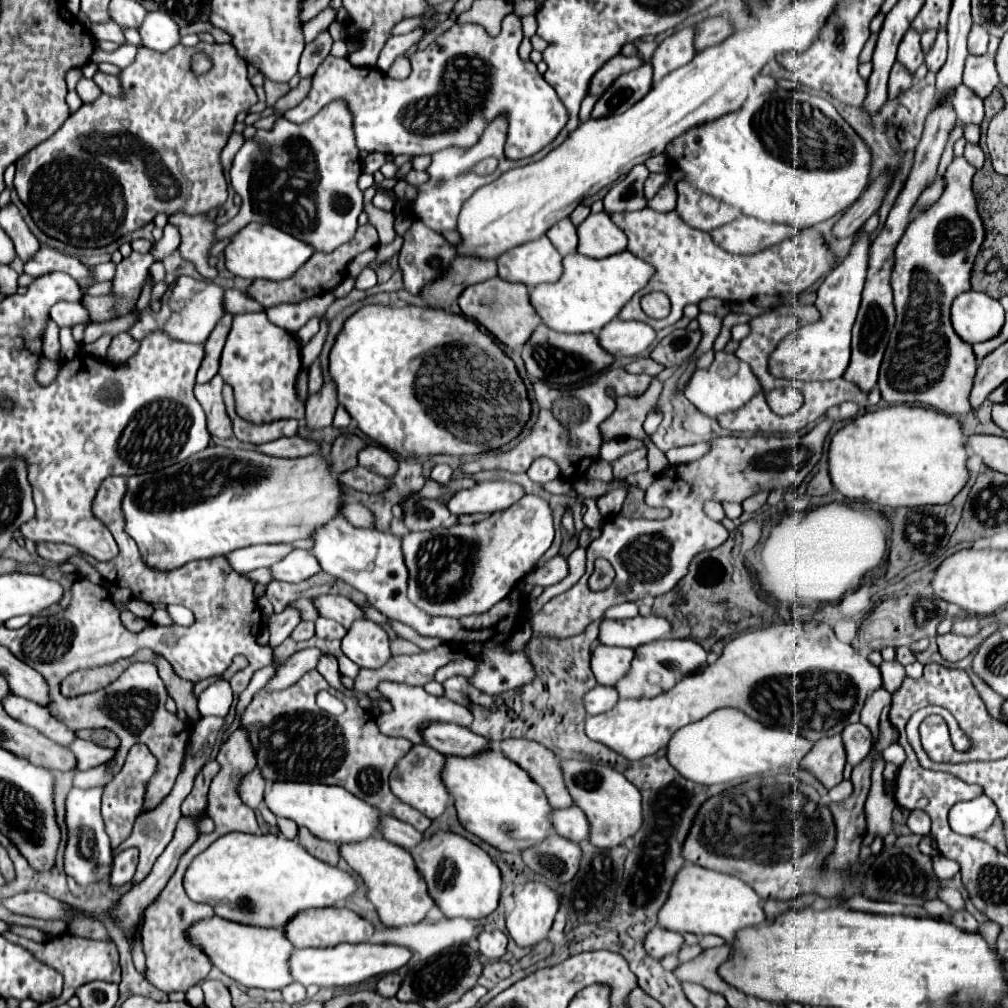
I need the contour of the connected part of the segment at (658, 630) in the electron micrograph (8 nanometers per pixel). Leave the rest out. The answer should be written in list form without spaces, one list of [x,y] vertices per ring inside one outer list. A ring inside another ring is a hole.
[[[635,616],[629,620],[603,620],[599,640],[605,646],[637,648],[661,638],[669,638],[673,624],[659,616]]]

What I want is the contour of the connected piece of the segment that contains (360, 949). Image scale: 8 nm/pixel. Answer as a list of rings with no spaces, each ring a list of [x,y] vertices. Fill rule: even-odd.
[[[339,944],[333,948],[305,948],[291,956],[291,974],[303,986],[317,984],[327,988],[345,988],[371,976],[381,976],[403,968],[411,960],[411,950],[395,944]]]

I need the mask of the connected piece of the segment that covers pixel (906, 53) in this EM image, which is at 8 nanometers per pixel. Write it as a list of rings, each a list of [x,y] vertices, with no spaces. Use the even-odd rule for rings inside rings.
[[[907,30],[907,34],[903,36],[899,44],[899,52],[897,52],[897,62],[901,62],[911,74],[915,74],[915,70],[923,64],[923,52],[921,52],[919,38],[921,38],[919,32]]]

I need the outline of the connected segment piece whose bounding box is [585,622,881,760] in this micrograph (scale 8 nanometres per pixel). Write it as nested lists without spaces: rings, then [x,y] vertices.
[[[781,622],[761,630],[739,634],[737,638],[727,642],[723,654],[717,658],[715,664],[709,664],[697,670],[695,674],[685,676],[669,692],[663,692],[661,696],[639,700],[619,698],[619,704],[613,710],[597,716],[587,716],[585,734],[591,740],[609,746],[627,760],[641,760],[645,756],[653,756],[661,748],[667,748],[673,732],[677,732],[681,726],[697,722],[713,710],[725,706],[737,708],[765,726],[785,728],[801,734],[807,740],[819,740],[823,736],[839,734],[845,724],[859,722],[859,712],[863,708],[865,698],[877,688],[881,688],[879,668],[873,666],[865,656],[861,656],[851,644],[841,642],[829,624]]]

